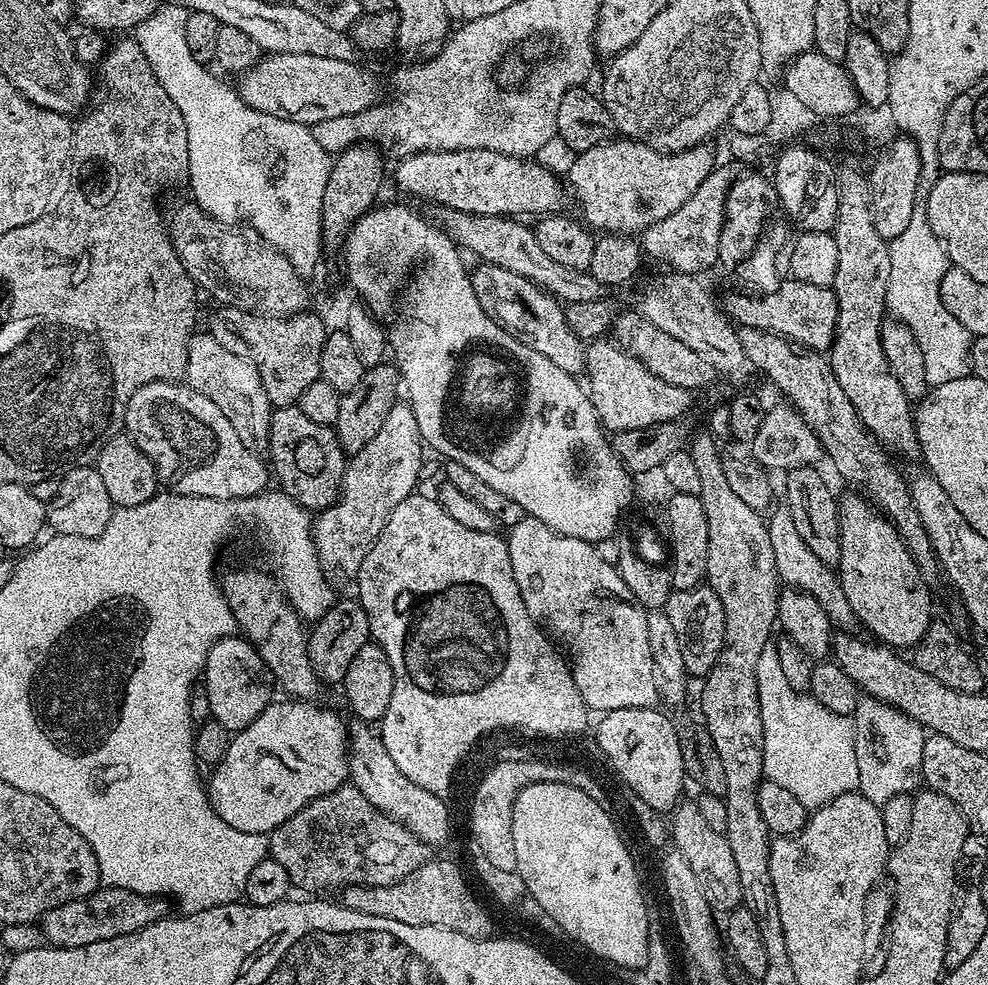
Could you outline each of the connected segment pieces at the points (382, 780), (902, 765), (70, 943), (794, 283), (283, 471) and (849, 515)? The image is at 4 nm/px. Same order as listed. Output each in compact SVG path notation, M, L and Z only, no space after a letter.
M352 722L347 725L348 729L348 775L350 783L366 797L370 806L378 806L382 814L392 813L405 824L409 824L414 833L426 840L439 840L447 830L447 817L444 808L441 808L437 795L429 795L429 792L420 791L415 782L410 782L398 765L390 759L390 753L386 746L382 746L382 738L375 727L364 722Z
M861 695L855 713L852 716L852 725L856 731L854 738L854 754L858 754L858 791L870 802L883 806L890 802L890 798L906 796L917 791L916 783L921 783L920 767L922 766L922 746L926 739L926 729L914 718L902 714L894 706L890 706L881 700L875 700L873 696Z
M101 886L85 898L66 902L50 910L39 921L38 928L44 931L49 945L54 948L77 948L90 946L90 942L102 942L106 938L118 938L134 934L169 915L169 901L158 896L143 896L130 890Z
M788 278L773 293L752 295L747 296L744 292L729 294L726 312L737 325L785 336L793 344L821 354L831 349L838 322L838 302L831 288L810 286L806 282Z
M299 406L276 408L270 418L267 455L272 456L270 468L274 473L275 483L276 480L280 483L277 484L279 491L294 498L294 502L298 502L302 507L309 510L323 510L335 504L339 498L340 487L344 485L346 453L340 445L339 438L336 437L335 427L322 422L313 422L311 418L306 418L306 414L302 414Z
M848 496L839 501L840 506L840 563L838 577L846 599L853 607L855 619L864 623L879 643L893 649L915 649L920 639L926 634L934 619L932 613L932 596L929 585L920 578L920 571L906 550L906 542L896 532L890 521L876 511L871 500L860 496Z

